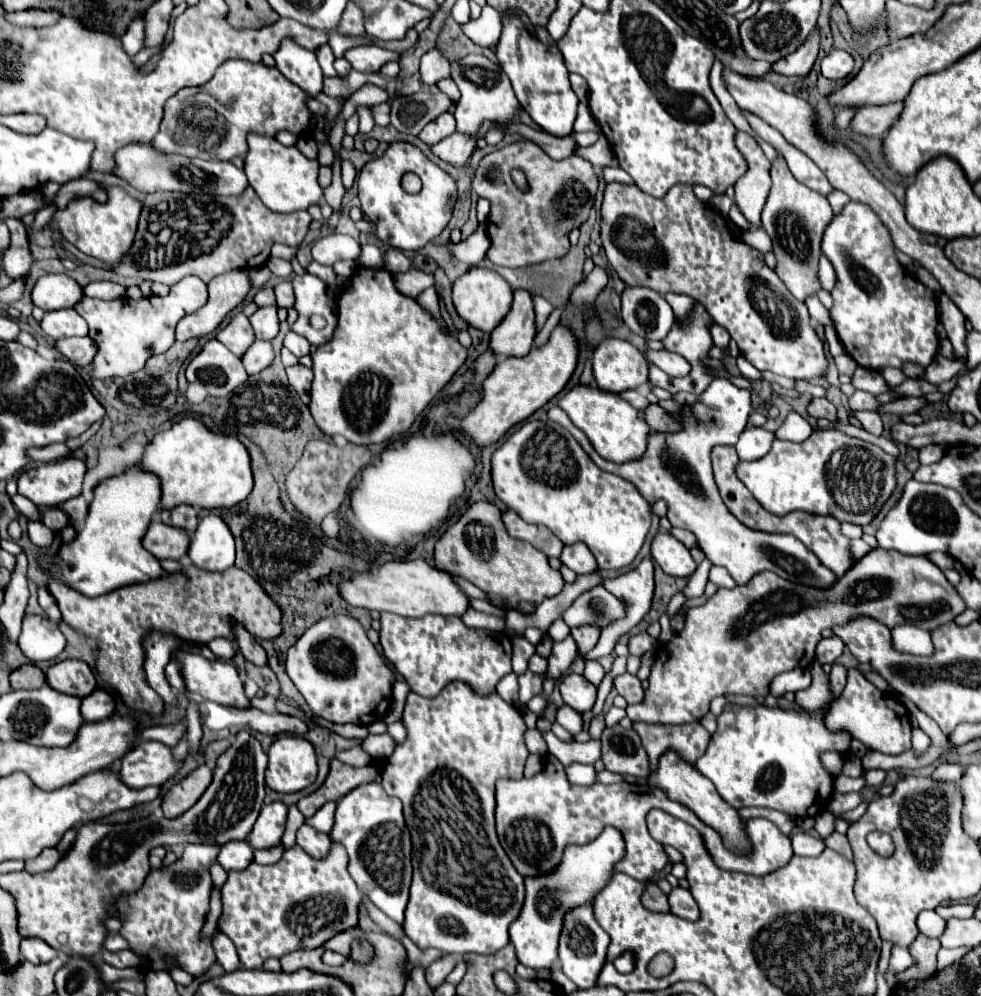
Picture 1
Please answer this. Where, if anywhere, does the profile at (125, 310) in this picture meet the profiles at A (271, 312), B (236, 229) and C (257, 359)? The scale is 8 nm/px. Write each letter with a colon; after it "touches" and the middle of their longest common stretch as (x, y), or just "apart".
A: apart
B: touches (190, 274)
C: apart

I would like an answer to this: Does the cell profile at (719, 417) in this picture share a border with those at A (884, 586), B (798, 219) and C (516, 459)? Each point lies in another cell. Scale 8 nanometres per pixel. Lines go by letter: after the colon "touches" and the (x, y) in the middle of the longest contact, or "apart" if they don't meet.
A: touches (788, 580)
B: apart
C: touches (595, 462)

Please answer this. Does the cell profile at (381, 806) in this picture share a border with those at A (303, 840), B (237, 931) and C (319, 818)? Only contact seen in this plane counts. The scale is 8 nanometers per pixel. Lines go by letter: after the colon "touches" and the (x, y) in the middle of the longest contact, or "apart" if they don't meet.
A: touches (329, 838)
B: touches (347, 867)
C: touches (332, 817)

